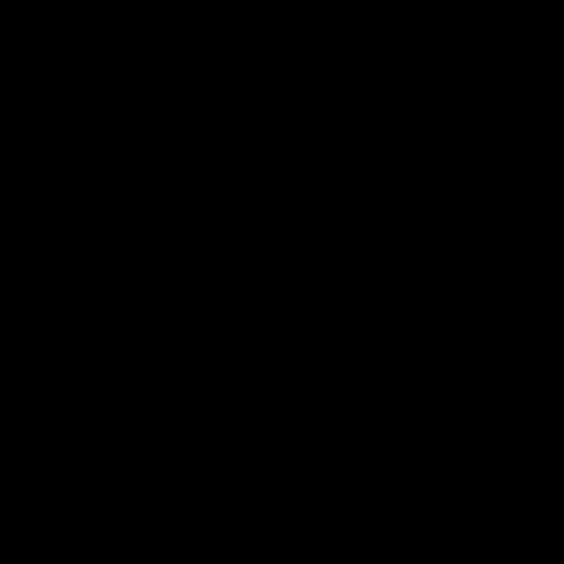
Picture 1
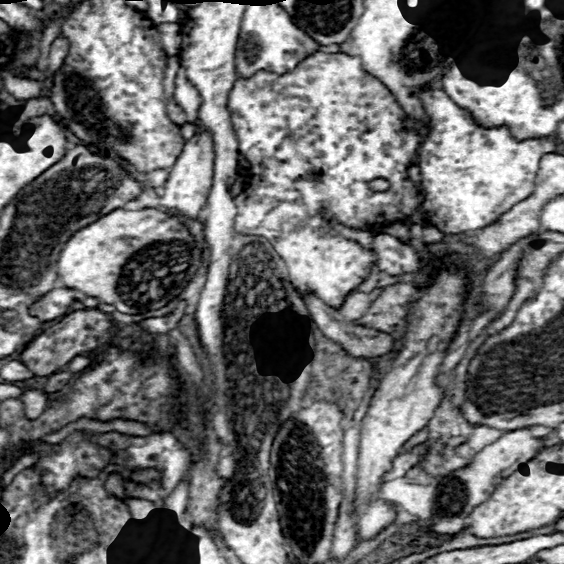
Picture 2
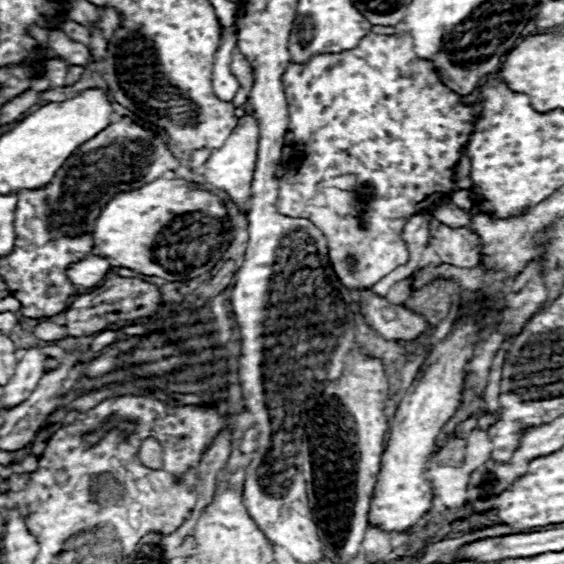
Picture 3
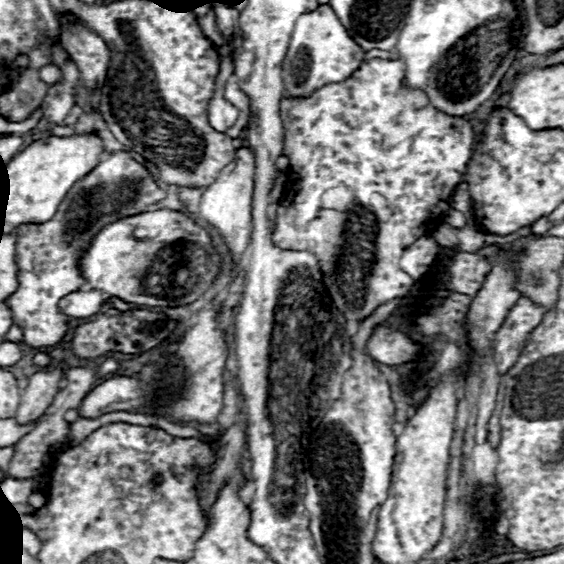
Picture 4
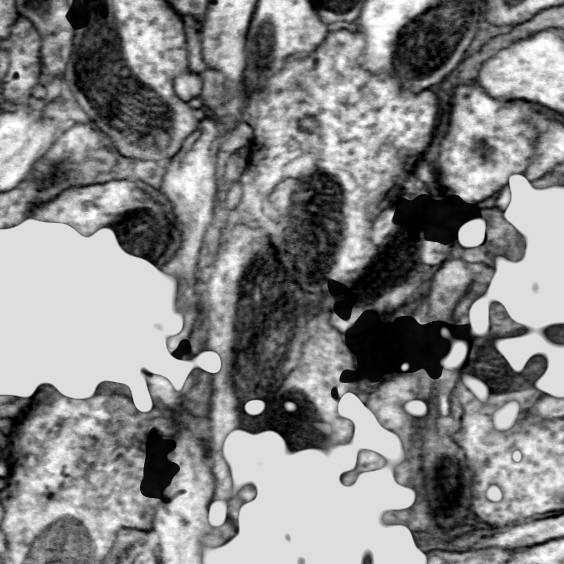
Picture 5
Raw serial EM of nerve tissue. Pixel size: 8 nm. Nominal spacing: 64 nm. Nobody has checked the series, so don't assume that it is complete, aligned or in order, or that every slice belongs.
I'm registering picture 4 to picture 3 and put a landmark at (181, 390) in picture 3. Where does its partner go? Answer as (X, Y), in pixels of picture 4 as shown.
(186, 418)

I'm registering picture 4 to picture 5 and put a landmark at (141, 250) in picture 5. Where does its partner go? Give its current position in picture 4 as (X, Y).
(177, 281)

